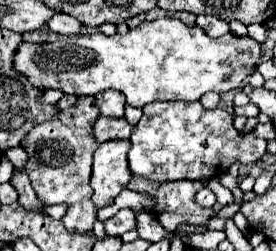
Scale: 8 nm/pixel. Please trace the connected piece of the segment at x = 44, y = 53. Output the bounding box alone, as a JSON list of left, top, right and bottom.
[16,18,260,108]

